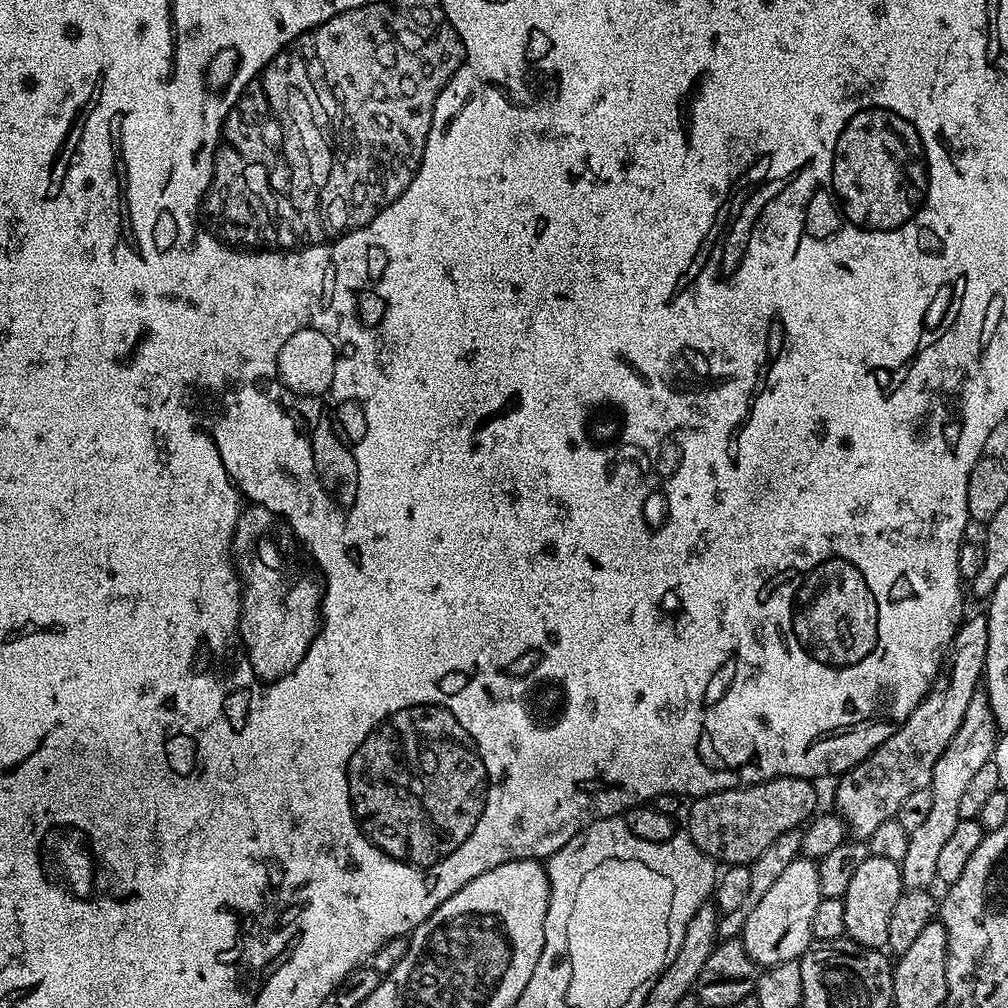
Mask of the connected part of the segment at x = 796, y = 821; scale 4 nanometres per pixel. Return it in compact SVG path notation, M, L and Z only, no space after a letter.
M775 776L773 780L761 784L727 788L721 792L712 792L709 796L695 797L691 801L692 809L688 812L687 835L707 856L721 865L751 865L758 854L762 854L762 850L774 842L774 838L797 831L812 819L817 811L816 787L810 780Z

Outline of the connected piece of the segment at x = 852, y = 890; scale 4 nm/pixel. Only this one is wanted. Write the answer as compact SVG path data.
M869 854L842 897L846 906L847 939L863 948L887 949L886 926L890 926L890 913L903 891L905 886L904 878L900 875L900 866L890 862L890 858L878 858Z

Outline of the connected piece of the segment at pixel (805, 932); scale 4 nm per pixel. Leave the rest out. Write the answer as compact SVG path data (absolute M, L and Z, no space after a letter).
M798 858L782 870L778 882L766 890L766 895L758 901L758 906L750 910L744 923L742 939L746 954L758 966L781 964L787 960L799 960L813 943L810 922L814 910L822 899L818 882L817 861Z

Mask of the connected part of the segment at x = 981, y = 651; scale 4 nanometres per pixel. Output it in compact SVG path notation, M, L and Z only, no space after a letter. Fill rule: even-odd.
M987 615L971 616L954 634L932 689L922 702L918 702L910 718L906 718L902 727L879 744L861 764L839 777L834 808L855 839L867 841L882 822L895 817L909 794L931 785L934 762L942 758L946 746L950 746L950 738L958 734L958 726L962 726L962 718L966 718L966 706L970 706L970 698L981 687L990 642Z

